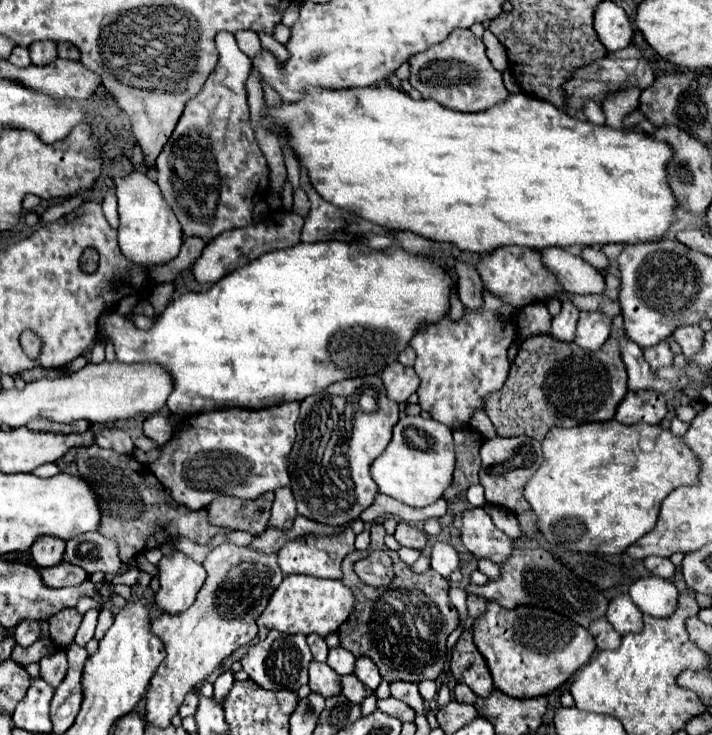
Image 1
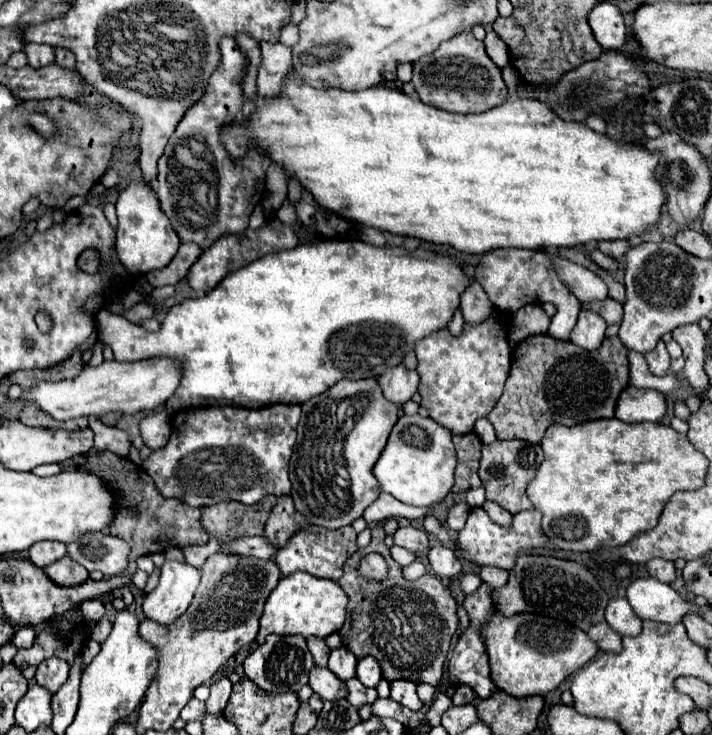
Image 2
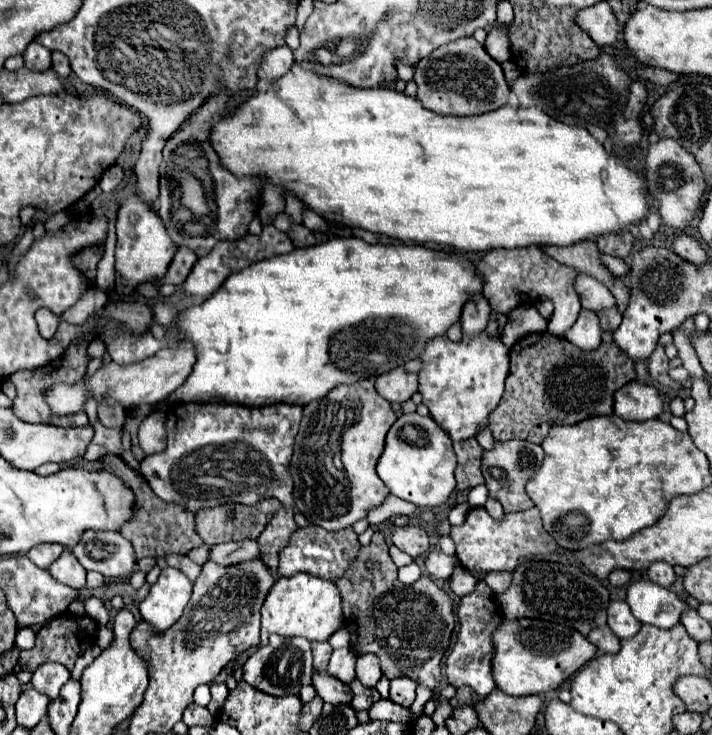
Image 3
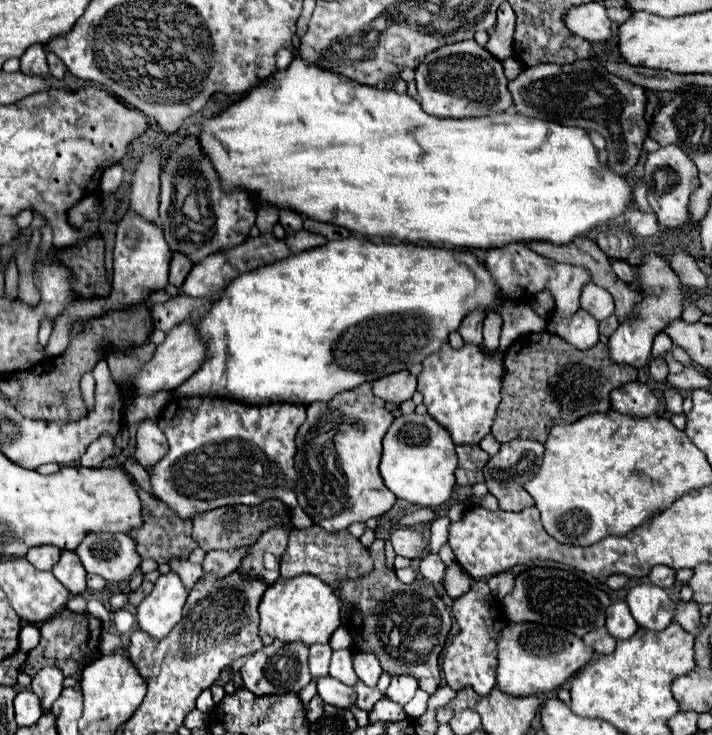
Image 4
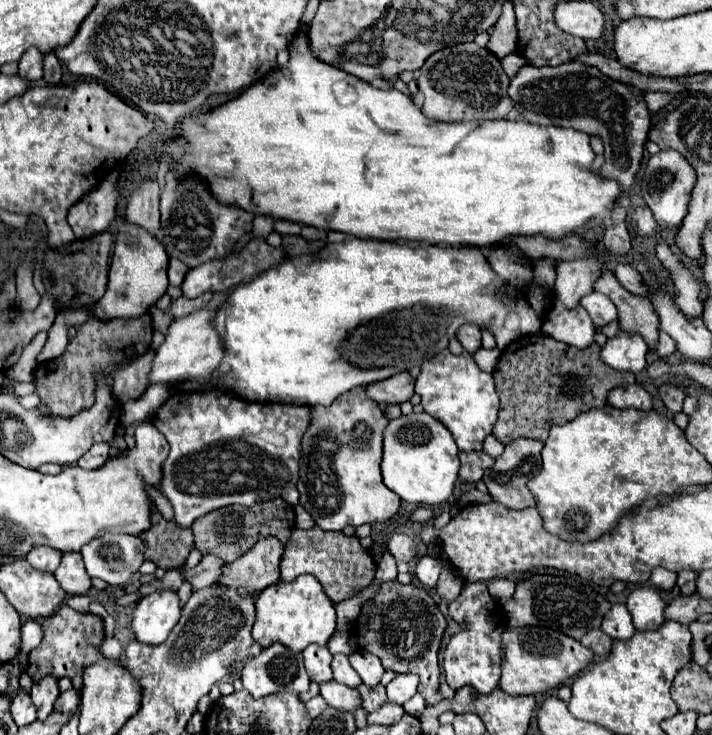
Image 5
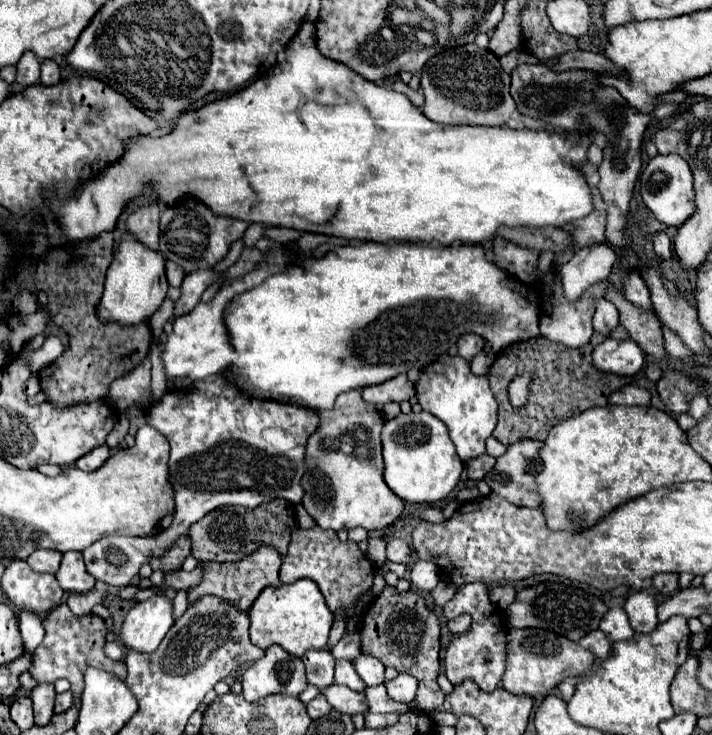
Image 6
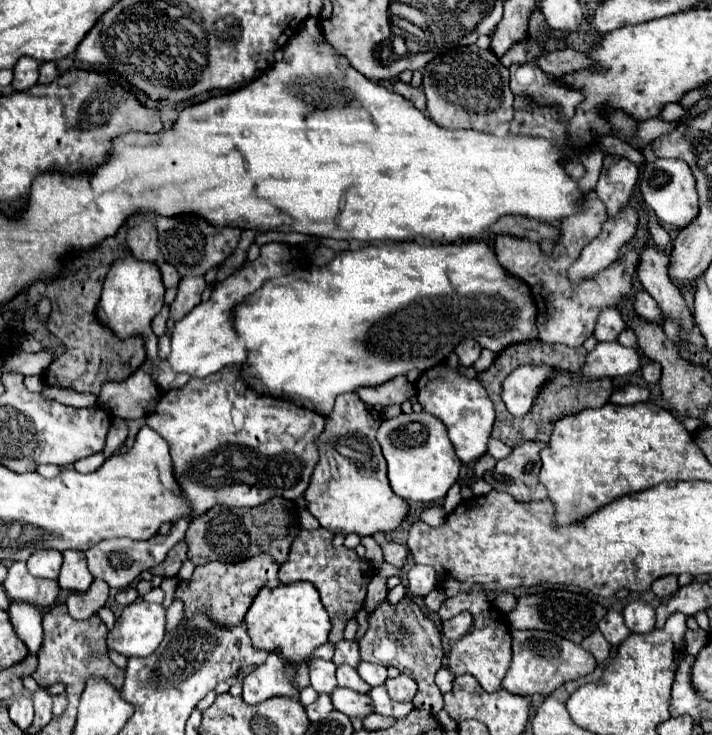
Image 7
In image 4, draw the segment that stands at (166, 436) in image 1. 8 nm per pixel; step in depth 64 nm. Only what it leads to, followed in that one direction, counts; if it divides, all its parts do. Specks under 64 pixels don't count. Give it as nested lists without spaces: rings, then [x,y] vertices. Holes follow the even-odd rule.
[[[144,420],[144,422],[140,422],[136,440],[138,440],[138,444],[136,444],[136,450],[134,450],[134,456],[132,458],[144,470],[150,470],[168,452],[166,436],[160,432],[156,420]]]

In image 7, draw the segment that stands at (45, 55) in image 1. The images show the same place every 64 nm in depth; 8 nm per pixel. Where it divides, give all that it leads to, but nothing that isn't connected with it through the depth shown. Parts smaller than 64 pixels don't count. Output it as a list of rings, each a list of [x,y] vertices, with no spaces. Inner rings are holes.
[[[28,56],[20,58],[12,72],[14,72],[12,88],[16,92],[24,92],[38,82],[38,62],[34,62],[34,58],[28,58]]]

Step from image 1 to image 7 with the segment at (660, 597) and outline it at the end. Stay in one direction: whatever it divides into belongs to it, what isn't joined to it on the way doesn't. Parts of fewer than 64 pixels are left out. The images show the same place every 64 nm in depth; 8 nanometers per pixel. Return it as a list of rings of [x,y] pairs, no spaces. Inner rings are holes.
[[[642,600],[630,602],[624,612],[624,624],[630,628],[630,632],[638,632],[638,634],[646,634],[650,630],[654,630],[656,624],[656,614],[654,608]]]

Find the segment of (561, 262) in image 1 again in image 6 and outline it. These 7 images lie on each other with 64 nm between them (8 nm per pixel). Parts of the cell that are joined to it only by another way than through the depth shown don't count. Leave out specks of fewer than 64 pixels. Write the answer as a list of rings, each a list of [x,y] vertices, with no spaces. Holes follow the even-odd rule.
[[[598,300],[596,302],[596,312],[594,312],[594,332],[608,336],[616,326],[620,324],[618,320],[618,310],[612,302],[608,300]]]

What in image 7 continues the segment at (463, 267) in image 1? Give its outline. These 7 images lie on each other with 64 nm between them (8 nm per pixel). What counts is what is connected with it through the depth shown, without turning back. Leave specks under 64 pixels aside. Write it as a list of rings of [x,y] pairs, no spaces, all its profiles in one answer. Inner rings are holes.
[[[460,342],[458,346],[456,346],[456,356],[458,356],[458,362],[460,362],[460,366],[472,366],[476,360],[478,360],[478,356],[480,356],[480,346],[476,344],[476,342]]]

